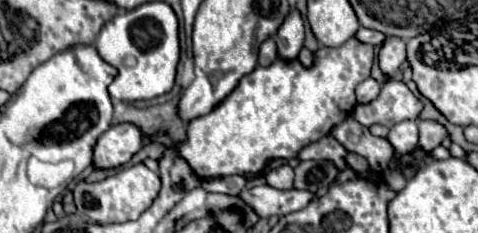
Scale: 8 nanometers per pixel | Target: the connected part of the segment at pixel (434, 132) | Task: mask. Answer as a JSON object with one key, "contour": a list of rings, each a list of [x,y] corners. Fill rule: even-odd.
{"contour":[[[418,120],[418,128],[420,128],[420,148],[426,152],[440,146],[440,142],[448,136],[446,128],[432,120]]]}

